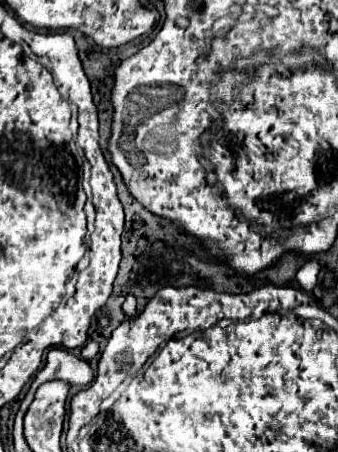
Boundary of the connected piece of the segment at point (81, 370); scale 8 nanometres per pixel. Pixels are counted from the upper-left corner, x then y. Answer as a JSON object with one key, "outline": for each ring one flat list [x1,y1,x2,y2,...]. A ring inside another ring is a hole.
{"outline":[[60,347,50,349,44,369,40,369,40,373,34,377,32,387,30,387,30,393,26,395,26,399,22,401,22,405,18,409,18,417,20,419,24,417,26,407,32,401,32,393,34,393,34,389,38,385,42,385,46,381,52,381,52,379,62,379,62,381,68,381,70,385,86,385,86,383,92,381,92,377,94,375,92,375,92,369,90,369,88,361,76,357,68,349,60,349]]}

